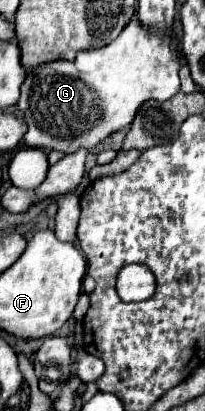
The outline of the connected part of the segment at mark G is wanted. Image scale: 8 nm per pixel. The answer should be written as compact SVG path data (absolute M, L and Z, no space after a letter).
M136 18L124 28L124 32L110 42L106 48L78 52L74 62L56 60L32 68L22 84L22 94L18 100L18 108L24 112L28 122L28 132L24 136L26 146L42 148L42 150L60 150L64 154L76 152L76 148L92 150L110 134L132 124L140 106L148 100L168 100L180 90L180 60L176 48L172 48L176 40L176 32L152 32L152 28L144 28Z

